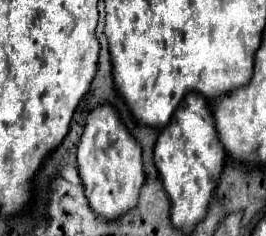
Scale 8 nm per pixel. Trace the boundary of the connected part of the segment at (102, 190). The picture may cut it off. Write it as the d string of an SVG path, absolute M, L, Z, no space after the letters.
M108 102L96 106L86 118L84 134L78 146L78 172L84 182L90 208L98 216L114 220L136 206L138 192L144 184L142 148Z

